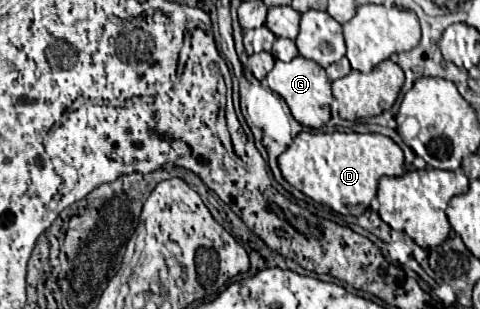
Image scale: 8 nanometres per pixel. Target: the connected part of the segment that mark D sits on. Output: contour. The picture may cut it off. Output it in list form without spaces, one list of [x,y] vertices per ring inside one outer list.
[[[299,133],[279,155],[283,179],[317,203],[331,207],[341,215],[361,215],[369,209],[383,175],[399,177],[403,173],[403,151],[399,145],[377,133]]]

